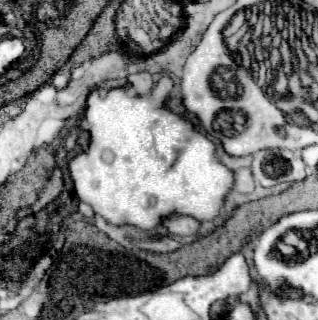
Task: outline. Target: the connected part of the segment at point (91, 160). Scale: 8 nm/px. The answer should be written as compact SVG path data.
M162 76L150 96L134 95L130 86L126 86L108 92L100 92L98 88L87 98L83 120L90 122L90 148L70 162L70 176L76 196L88 202L92 210L110 224L132 224L150 230L172 212L188 214L196 220L212 220L218 216L222 200L232 188L232 172L218 162L214 142L196 132L190 122L164 108L170 88L170 76Z

